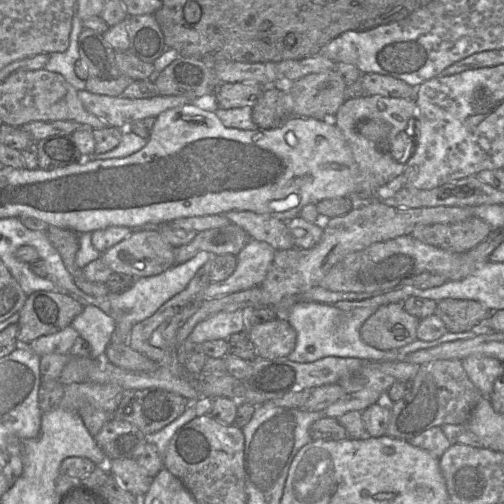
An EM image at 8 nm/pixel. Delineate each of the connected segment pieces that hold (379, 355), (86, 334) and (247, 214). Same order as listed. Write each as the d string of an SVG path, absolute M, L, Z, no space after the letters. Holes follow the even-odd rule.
M298 302L295 303L291 308L287 311L285 318L291 324L291 326L295 329L297 333L296 345L294 350L287 356L288 359L297 363L311 363L316 360L319 360L328 356L335 357L352 357L352 358L361 358L370 361L404 361L406 357L416 351L436 347L442 343L452 342L459 339L471 338L475 336L475 331L465 331L465 332L446 332L441 337L431 341L422 341L420 339L416 339L413 342L396 349L391 350L379 350L368 344L366 344L360 336L360 329L364 321L374 313L377 308L372 307L357 307L350 311L343 311L342 309L324 303L318 302ZM308 346L313 346L313 351L308 351Z
M85 305L71 326L90 344L91 357L104 358L116 327L115 319L111 315L97 306Z
M229 211L224 216L240 226L251 239L264 241L276 251L294 247L292 235L282 220L251 211Z

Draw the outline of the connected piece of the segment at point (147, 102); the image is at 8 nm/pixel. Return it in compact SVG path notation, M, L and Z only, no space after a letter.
M78 91L78 97L87 111L109 126L126 130L135 121L147 117L156 118L162 112L183 106L192 101L184 96L161 96L129 99L122 96L107 96Z

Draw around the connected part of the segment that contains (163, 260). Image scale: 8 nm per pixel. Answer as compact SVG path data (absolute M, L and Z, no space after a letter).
M156 230L134 231L101 253L100 259L113 272L136 278L158 275L175 265L174 247Z

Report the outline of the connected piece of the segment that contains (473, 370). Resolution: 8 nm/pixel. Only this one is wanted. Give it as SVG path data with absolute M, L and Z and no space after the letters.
M470 355L462 360L469 379L479 389L482 396L489 398L494 382L501 372L502 362L485 355Z

